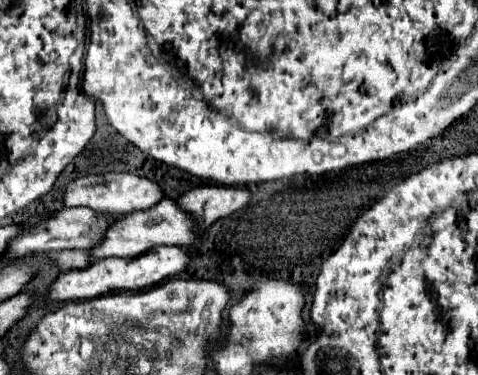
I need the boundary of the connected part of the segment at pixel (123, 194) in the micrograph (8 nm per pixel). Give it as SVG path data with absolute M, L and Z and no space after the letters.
M111 172L111 174L87 174L69 182L63 194L63 206L65 208L87 206L97 214L119 216L119 214L129 214L133 210L145 210L149 206L155 206L161 198L163 198L163 192L155 182L133 176L133 174Z

